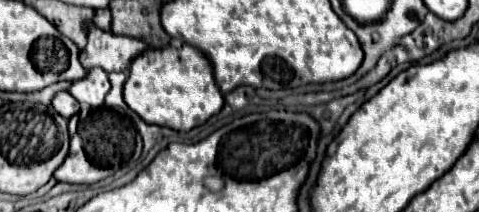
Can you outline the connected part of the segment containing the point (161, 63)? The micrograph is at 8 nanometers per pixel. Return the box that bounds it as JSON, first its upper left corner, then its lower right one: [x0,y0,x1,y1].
[124,44,224,132]

